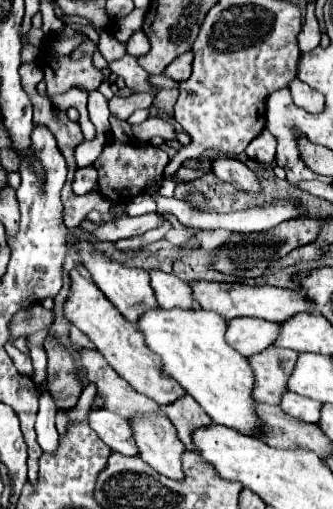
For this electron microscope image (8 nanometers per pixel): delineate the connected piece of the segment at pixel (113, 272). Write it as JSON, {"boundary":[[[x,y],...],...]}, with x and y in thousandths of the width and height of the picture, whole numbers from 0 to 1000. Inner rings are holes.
{"boundary":[[[237,477],[237,497],[249,505],[249,517],[255,517],[255,528],[273,536],[285,560],[315,576],[315,583],[357,607],[357,615],[393,631],[399,639],[411,639],[411,631],[423,627],[423,619],[441,611],[441,607],[459,607],[471,599],[471,587],[465,587],[465,576],[459,576],[459,564],[453,564],[453,552],[447,552],[447,536],[435,536],[429,528],[405,528],[405,525],[375,525],[363,517],[345,517],[297,497],[285,497],[273,489],[267,477]]]}

